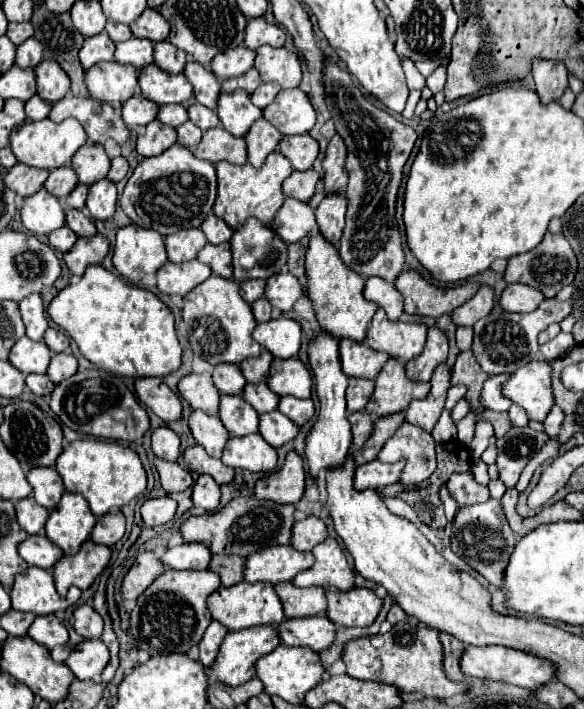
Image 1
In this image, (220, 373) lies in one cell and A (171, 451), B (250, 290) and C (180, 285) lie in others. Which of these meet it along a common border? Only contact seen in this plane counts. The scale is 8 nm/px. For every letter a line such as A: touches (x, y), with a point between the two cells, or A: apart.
A: apart
B: apart
C: apart

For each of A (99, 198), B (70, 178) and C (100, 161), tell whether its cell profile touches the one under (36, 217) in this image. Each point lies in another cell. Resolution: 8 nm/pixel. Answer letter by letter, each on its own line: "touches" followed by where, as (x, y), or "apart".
A: apart
B: touches (50, 192)
C: apart

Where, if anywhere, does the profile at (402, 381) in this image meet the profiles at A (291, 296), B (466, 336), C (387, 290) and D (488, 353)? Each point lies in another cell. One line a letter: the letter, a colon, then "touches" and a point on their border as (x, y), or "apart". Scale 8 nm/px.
A: apart
B: apart
C: apart
D: apart

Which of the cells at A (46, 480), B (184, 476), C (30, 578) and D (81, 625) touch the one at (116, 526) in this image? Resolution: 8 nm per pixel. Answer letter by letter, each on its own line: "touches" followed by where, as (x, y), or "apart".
A: apart
B: apart
C: apart
D: apart

